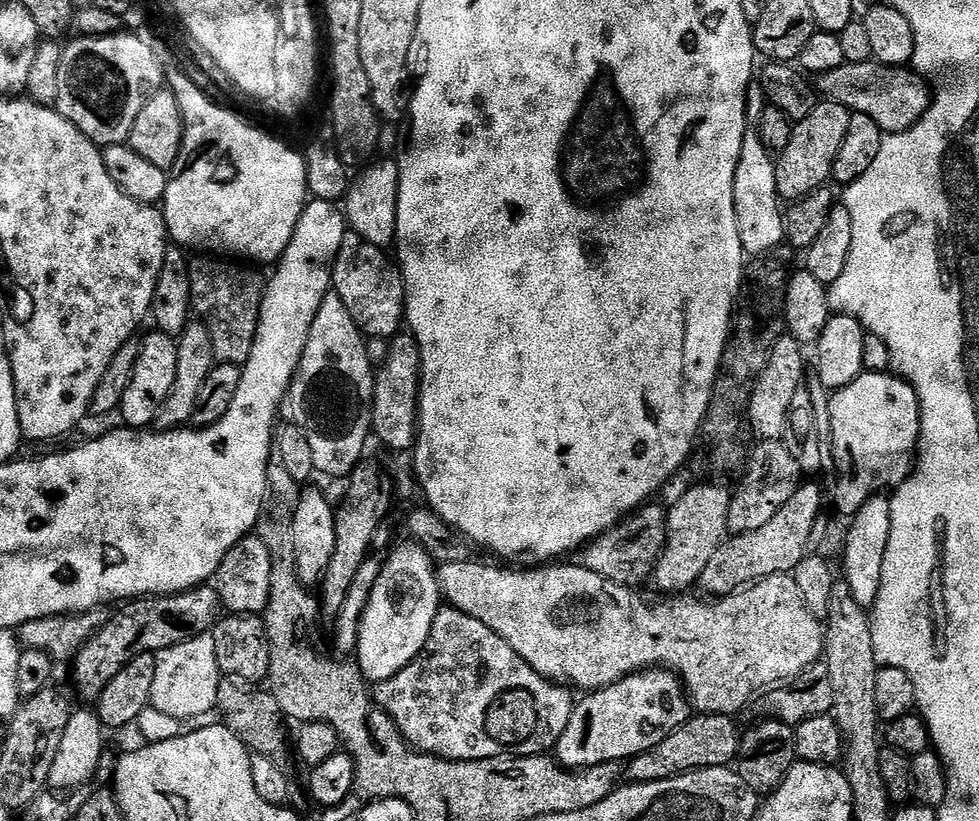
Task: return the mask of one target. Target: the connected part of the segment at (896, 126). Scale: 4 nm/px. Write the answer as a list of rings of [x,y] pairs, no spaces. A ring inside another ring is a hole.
[[[869,62],[864,64],[844,63],[837,69],[821,75],[818,80],[821,97],[834,101],[849,109],[851,113],[866,114],[874,118],[881,132],[905,132],[910,130],[926,114],[932,102],[929,85],[907,67],[889,68],[886,64]]]

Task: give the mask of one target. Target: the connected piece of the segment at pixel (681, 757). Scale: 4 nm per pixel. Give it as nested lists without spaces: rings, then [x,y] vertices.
[[[693,715],[681,728],[672,729],[671,734],[661,740],[658,746],[627,761],[627,779],[645,784],[668,780],[682,772],[693,772],[696,768],[723,768],[731,765],[740,751],[742,735],[741,729],[736,729],[736,722],[730,716]]]

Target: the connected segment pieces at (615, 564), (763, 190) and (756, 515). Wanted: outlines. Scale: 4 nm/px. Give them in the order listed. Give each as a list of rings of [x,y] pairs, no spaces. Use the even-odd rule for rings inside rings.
[[[652,502],[636,509],[613,528],[588,541],[579,549],[578,563],[581,568],[594,570],[594,574],[602,574],[602,578],[610,578],[610,582],[632,588],[651,577],[656,563],[660,561],[667,537],[668,513],[663,507],[660,509],[656,502]]]
[[[752,130],[742,142],[742,154],[734,174],[734,210],[738,222],[738,238],[742,238],[742,246],[749,257],[759,258],[775,253],[775,248],[785,243],[784,208],[778,194],[776,160],[773,153],[762,146],[759,135]]]
[[[760,440],[749,451],[746,467],[743,469],[744,481],[732,492],[730,514],[728,515],[729,533],[739,534],[758,530],[758,526],[766,526],[774,514],[796,493],[802,483],[800,467],[790,454],[788,448],[780,440]]]

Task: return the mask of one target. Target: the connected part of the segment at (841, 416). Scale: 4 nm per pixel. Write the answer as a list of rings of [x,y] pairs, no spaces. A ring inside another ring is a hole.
[[[864,371],[854,378],[854,382],[850,382],[850,386],[831,393],[829,408],[833,460],[836,463],[836,508],[844,518],[851,518],[870,497],[899,488],[912,471],[920,442],[920,399],[901,376],[891,371]]]

